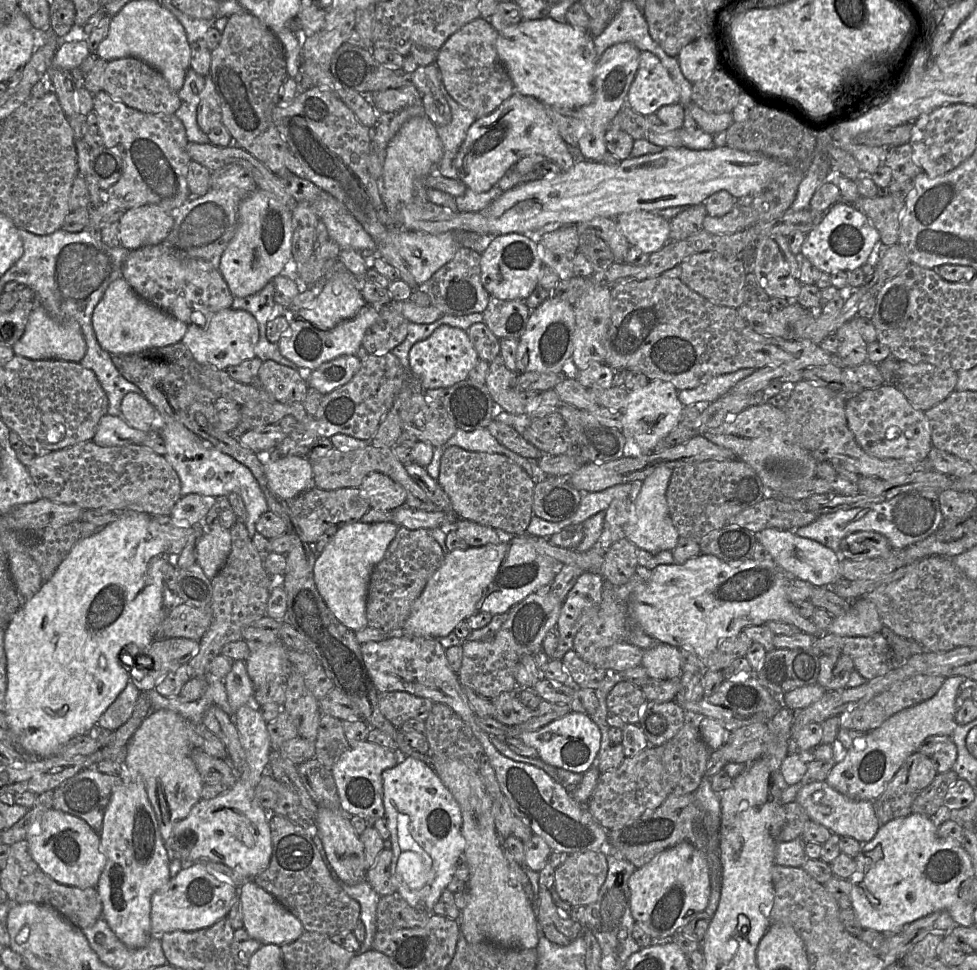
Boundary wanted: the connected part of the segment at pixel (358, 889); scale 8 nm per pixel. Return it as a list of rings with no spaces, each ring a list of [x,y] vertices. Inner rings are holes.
[[[314,836],[312,837],[312,839],[331,877],[337,882],[337,884],[349,897],[353,898],[359,903],[359,920],[363,923],[366,932],[365,940],[363,943],[367,943],[368,950],[372,949],[372,943],[378,931],[376,925],[376,913],[377,905],[379,903],[381,896],[374,891],[374,889],[367,881],[362,881],[355,885],[348,885],[345,882],[343,882],[339,878],[339,876],[337,875],[336,871],[333,869],[331,863],[327,858],[321,838],[319,836]]]

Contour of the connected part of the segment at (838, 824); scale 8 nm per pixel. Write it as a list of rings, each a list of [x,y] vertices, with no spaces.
[[[826,781],[805,784],[798,792],[795,801],[804,808],[810,820],[825,826],[840,837],[849,836],[860,843],[873,839],[881,826],[872,801],[851,799],[830,787]]]

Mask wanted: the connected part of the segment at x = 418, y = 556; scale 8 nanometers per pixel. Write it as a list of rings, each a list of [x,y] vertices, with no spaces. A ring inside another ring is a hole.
[[[398,527],[381,561],[373,568],[367,593],[366,617],[369,627],[385,633],[401,633],[414,601],[444,560],[444,552],[428,529]]]

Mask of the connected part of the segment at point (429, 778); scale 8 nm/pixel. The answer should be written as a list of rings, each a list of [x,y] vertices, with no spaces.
[[[407,757],[382,772],[383,802],[392,843],[391,879],[395,890],[412,907],[433,911],[442,892],[454,877],[456,863],[463,855],[466,841],[462,834],[462,815],[458,802],[430,764]]]

